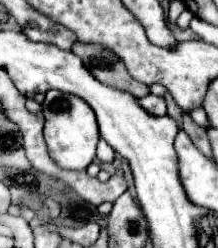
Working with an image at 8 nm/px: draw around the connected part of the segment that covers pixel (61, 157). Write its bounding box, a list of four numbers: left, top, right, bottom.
[43,90,99,170]

